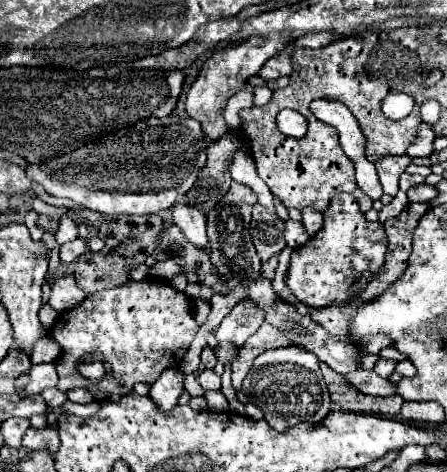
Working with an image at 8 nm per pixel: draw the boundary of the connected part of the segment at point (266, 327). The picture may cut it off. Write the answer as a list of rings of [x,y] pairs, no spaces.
[[[264,322],[261,329],[245,341],[245,345],[239,351],[239,359],[231,365],[231,369],[233,369],[233,387],[237,391],[241,389],[241,381],[247,375],[247,371],[249,371],[249,367],[251,367],[251,363],[257,355],[261,355],[263,351],[290,345],[291,341],[287,340],[283,333],[276,330],[269,323]]]

